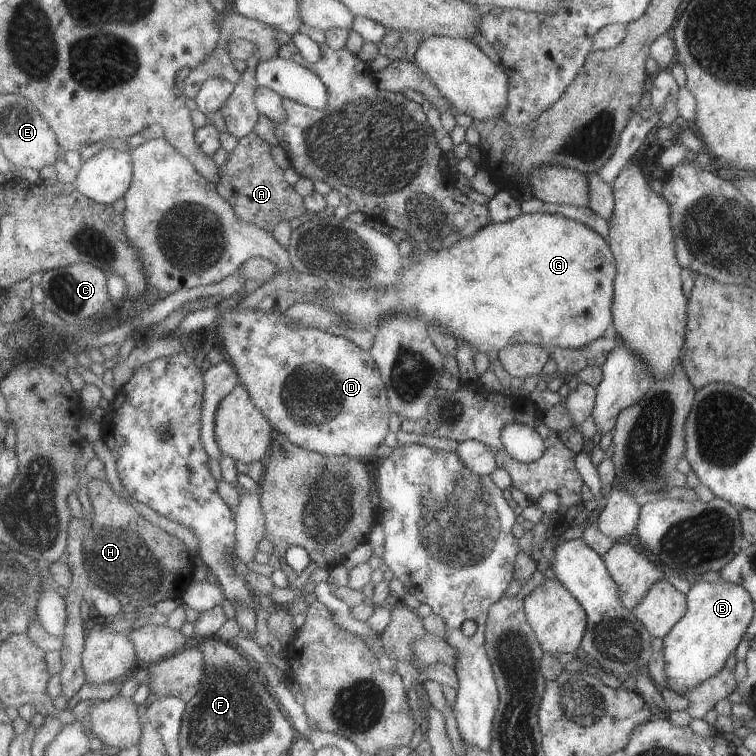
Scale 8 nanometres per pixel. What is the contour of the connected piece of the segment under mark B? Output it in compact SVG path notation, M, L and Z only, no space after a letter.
M700 578L690 583L685 614L661 638L667 688L682 697L689 688L705 682L724 667L725 660L733 654L745 634L753 614L751 597L738 584L729 584L721 579L712 583Z

